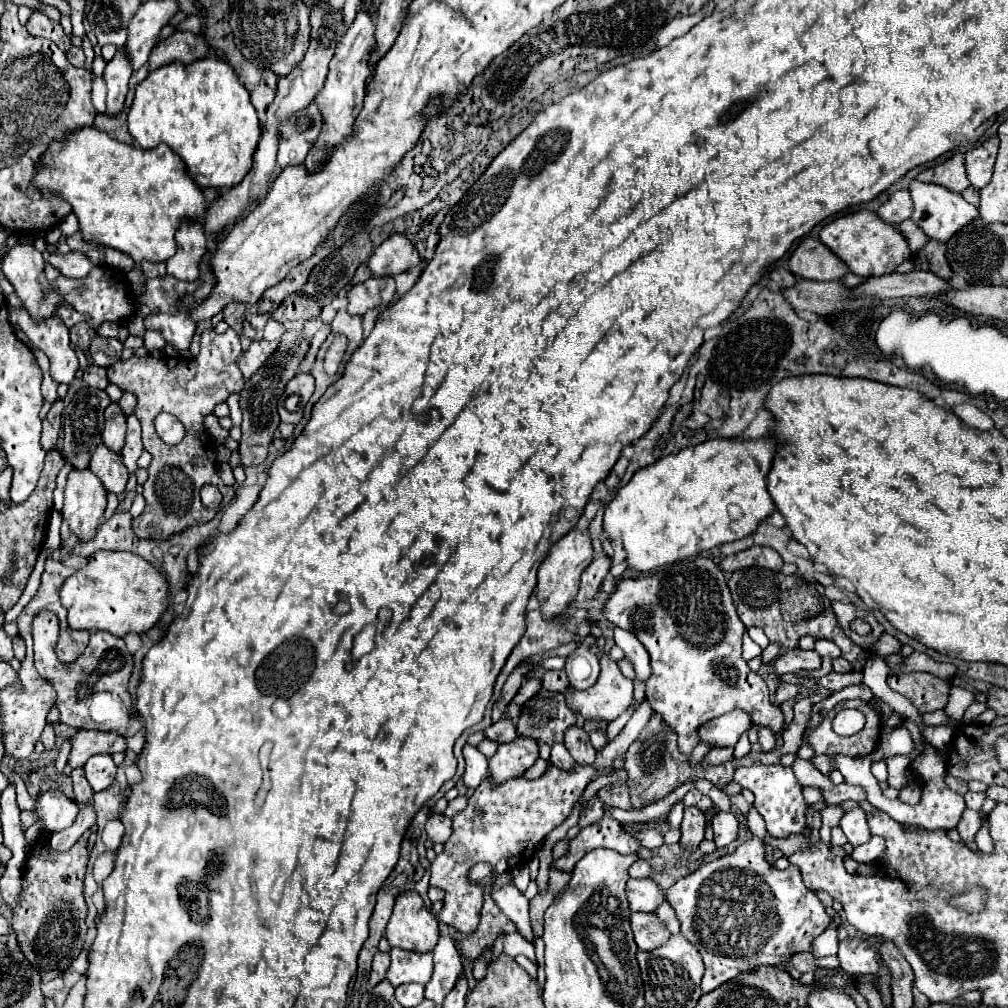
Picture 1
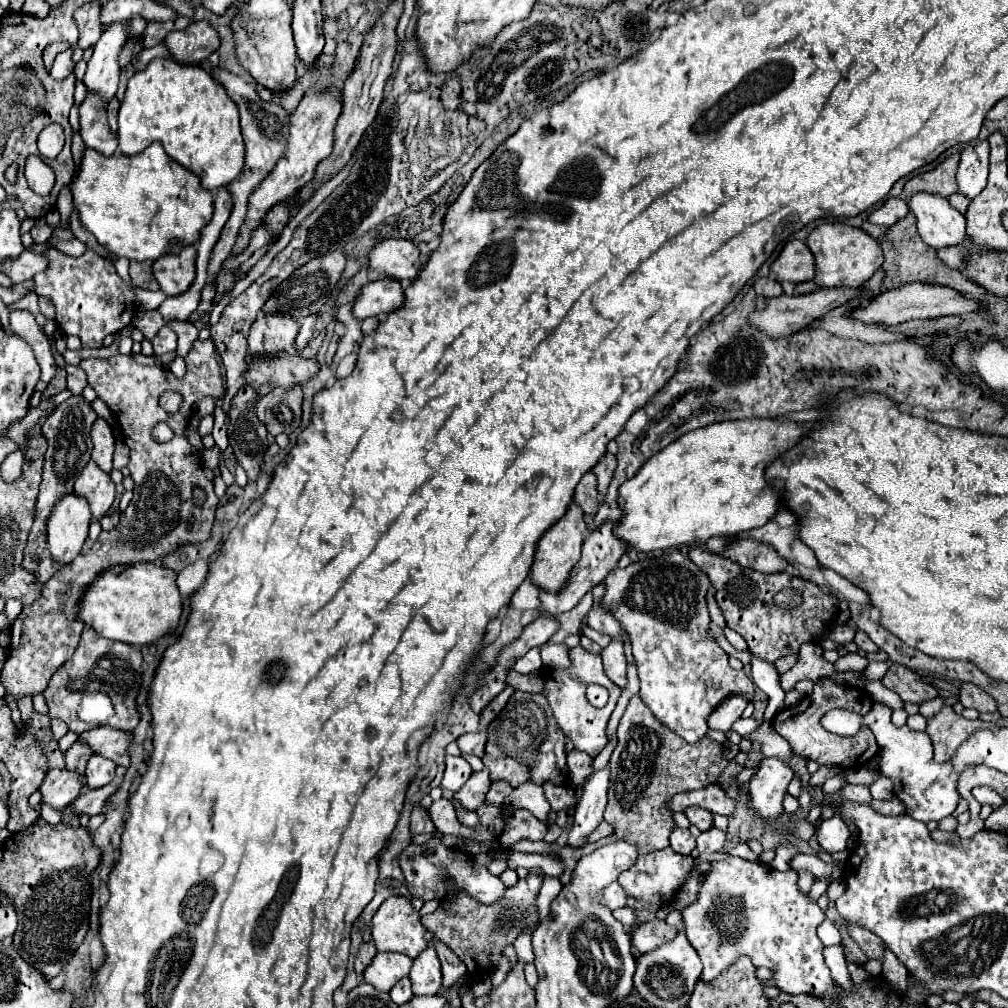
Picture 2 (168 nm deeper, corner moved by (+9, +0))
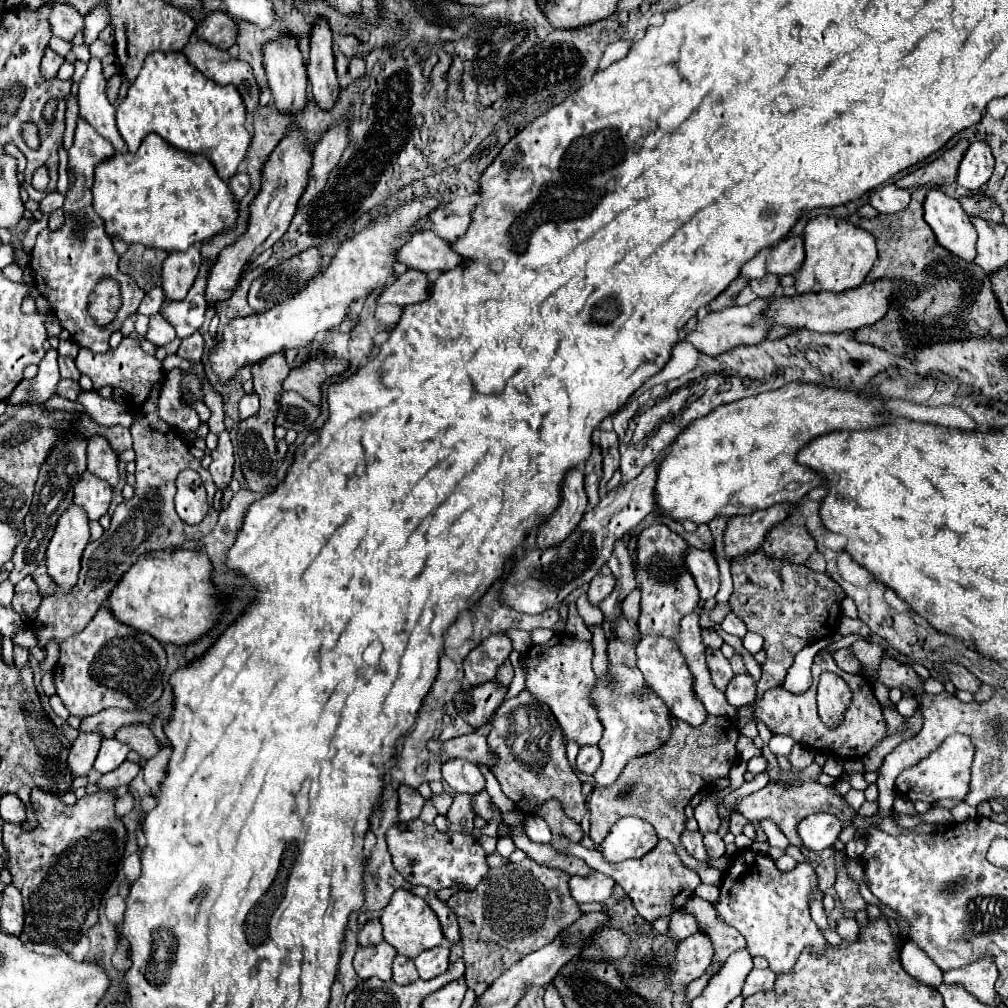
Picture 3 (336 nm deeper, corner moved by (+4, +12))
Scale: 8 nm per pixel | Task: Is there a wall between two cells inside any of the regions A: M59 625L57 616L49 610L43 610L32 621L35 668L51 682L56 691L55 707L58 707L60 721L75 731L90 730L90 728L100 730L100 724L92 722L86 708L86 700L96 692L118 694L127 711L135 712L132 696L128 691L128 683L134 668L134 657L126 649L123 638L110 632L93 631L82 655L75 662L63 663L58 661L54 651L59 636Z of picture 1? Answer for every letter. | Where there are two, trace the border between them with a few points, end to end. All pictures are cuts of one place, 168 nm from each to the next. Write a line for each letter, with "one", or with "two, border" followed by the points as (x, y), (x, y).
A: one

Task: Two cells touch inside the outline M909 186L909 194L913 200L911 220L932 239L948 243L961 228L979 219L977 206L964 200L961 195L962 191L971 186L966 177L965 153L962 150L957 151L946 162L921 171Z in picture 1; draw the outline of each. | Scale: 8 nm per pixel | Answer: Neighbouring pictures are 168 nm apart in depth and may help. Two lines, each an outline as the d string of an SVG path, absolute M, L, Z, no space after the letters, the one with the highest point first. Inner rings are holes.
M959 150L946 162L921 171L915 180L938 184L938 186L943 186L944 189L961 194L962 191L971 186L968 177L966 177L964 151Z
M915 179L909 186L909 194L913 200L911 220L932 239L948 243L948 240L961 228L971 224L973 220L979 219L977 206L964 200L961 194L944 189L943 186L938 186L938 184L924 183Z

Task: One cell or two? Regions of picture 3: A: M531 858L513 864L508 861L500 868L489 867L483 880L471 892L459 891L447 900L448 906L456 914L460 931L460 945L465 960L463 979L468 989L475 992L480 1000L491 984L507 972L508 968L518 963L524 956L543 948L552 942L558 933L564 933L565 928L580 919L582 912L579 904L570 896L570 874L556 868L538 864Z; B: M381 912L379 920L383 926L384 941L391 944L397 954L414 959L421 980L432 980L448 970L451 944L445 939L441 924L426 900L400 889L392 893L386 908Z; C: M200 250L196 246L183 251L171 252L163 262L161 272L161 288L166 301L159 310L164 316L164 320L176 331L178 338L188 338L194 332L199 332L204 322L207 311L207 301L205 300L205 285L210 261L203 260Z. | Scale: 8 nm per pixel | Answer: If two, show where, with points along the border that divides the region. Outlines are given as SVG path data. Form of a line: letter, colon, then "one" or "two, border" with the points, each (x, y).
A: one
B: two, border (445, 939), (438, 945), (424, 949), (415, 959)
C: two, border (204, 260), (200, 264), (193, 284), (185, 296), (181, 300), (166, 300)

